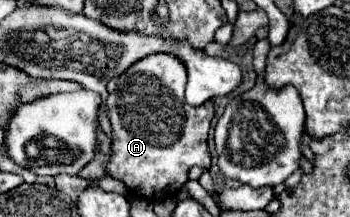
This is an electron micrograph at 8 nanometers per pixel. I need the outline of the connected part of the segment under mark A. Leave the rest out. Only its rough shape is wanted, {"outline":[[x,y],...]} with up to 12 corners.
{"outline":[[173,54],[117,78],[109,176],[171,198],[209,168],[213,102]]}

